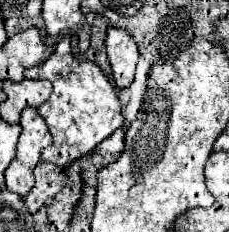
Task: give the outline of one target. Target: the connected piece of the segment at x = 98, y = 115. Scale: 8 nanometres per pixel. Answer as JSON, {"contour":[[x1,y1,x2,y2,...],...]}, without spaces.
{"contour":[[65,36,43,64,25,70,25,78,49,80,53,84,49,100,43,102,37,112,43,116,53,136,51,148,45,148,41,152,41,160,53,162,57,166,69,166,81,156,87,156,101,140,111,136,125,122,113,84,107,80,99,66,95,66,93,62,77,60,69,50,69,42,71,38]]}

